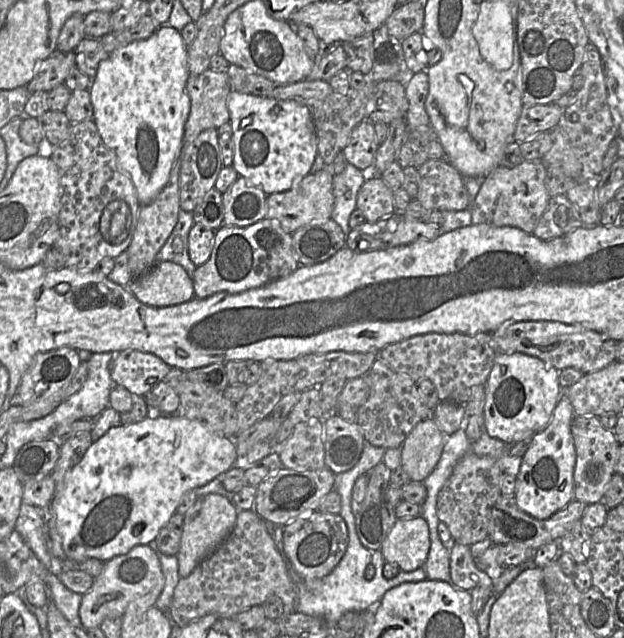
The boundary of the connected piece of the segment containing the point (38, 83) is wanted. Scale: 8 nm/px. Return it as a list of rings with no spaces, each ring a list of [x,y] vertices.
[[[55,49],[37,66],[26,88],[31,94],[36,91],[49,92],[58,84],[62,84],[74,67],[76,67],[74,51],[61,52]]]

